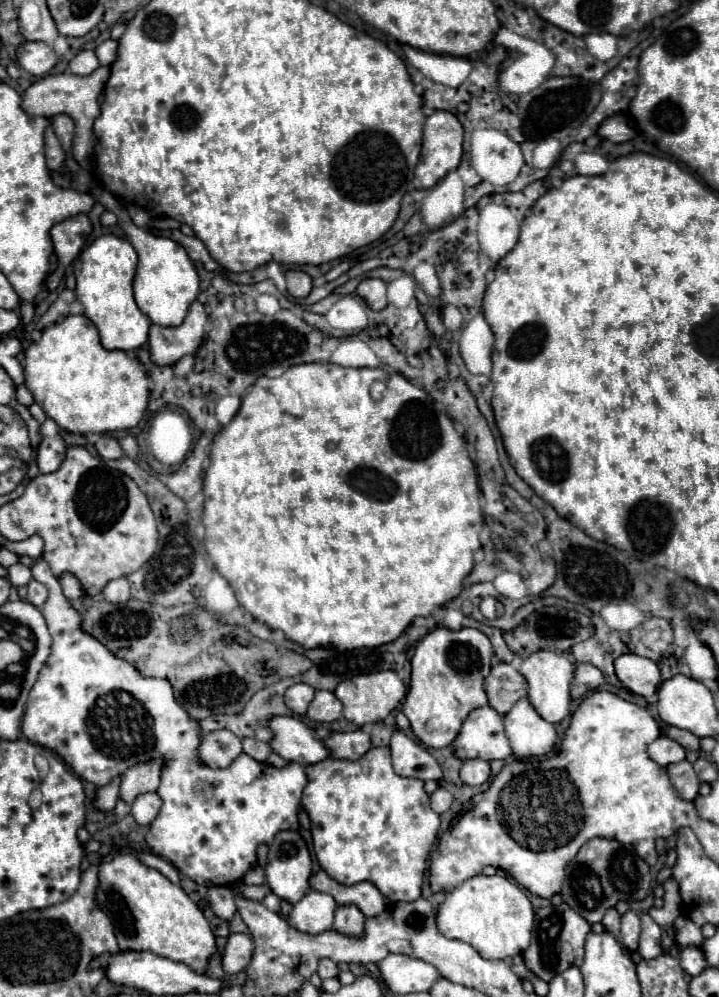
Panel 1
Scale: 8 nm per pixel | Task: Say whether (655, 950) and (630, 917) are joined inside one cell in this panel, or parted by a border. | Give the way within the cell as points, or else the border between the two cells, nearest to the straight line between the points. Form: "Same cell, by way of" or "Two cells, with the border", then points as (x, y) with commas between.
Two cells, with the border (637, 950), (639, 937), (641, 934), (640, 913)

